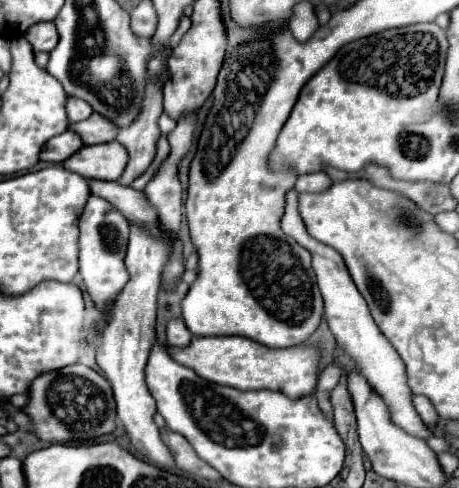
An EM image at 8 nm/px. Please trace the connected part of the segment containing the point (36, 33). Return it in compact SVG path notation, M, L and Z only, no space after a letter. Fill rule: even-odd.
M54 22L34 24L26 34L26 40L32 44L34 52L52 52L60 40Z

